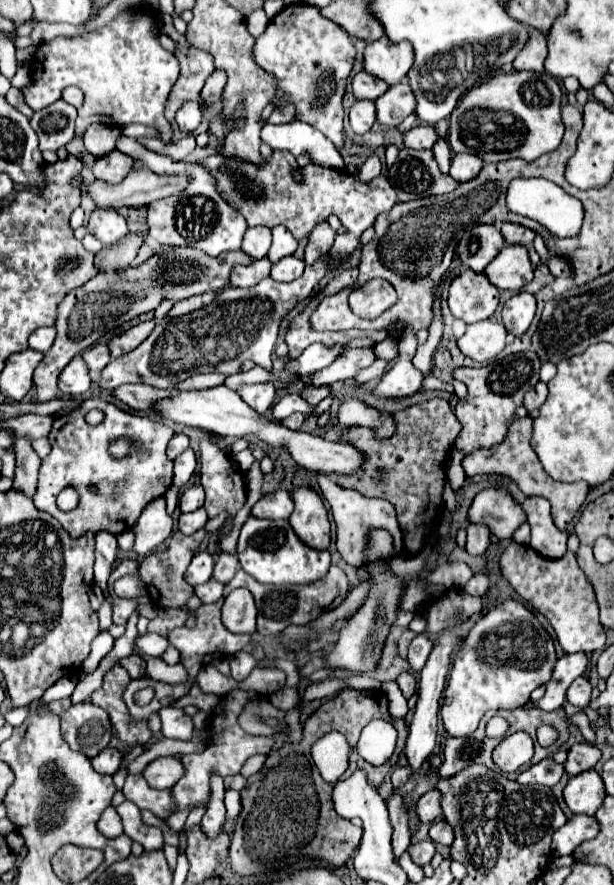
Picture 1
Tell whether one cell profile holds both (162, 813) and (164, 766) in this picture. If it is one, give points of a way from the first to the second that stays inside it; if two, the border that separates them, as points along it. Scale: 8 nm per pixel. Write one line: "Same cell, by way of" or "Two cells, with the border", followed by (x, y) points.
Two cells, with the border (141, 775), (147, 780), (147, 783), (149, 783), (149, 785), (153, 787), (153, 789), (170, 790)

